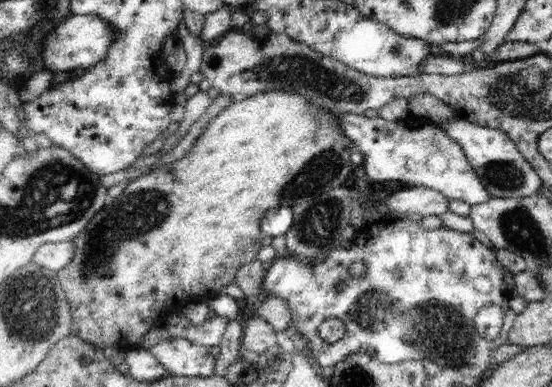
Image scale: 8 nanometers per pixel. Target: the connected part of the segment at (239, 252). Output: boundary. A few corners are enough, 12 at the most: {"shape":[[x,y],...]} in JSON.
{"shape":[[298,92],[230,103],[128,183],[58,280],[139,348],[256,259],[358,146]]}

